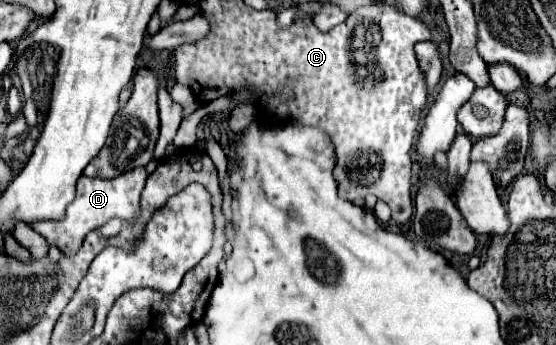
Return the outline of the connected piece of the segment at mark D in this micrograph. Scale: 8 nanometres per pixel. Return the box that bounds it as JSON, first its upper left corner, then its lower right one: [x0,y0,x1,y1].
[32,167,148,257]

